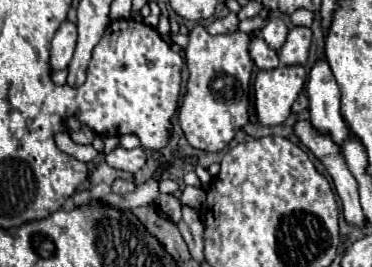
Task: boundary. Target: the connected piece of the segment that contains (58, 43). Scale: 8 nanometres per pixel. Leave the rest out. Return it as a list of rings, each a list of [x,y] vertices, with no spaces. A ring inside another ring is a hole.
[[[65,20],[51,40],[49,66],[53,72],[65,70],[69,66],[75,52],[75,44],[77,44],[77,26]]]

